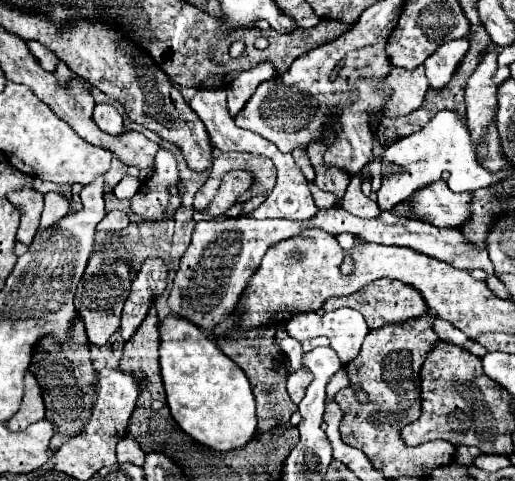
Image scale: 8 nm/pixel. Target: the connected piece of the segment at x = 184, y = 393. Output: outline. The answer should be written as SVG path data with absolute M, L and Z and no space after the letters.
M170 314L158 322L158 332L162 380L172 418L178 426L200 444L218 452L246 446L256 434L256 402L242 368L204 330L186 318Z

